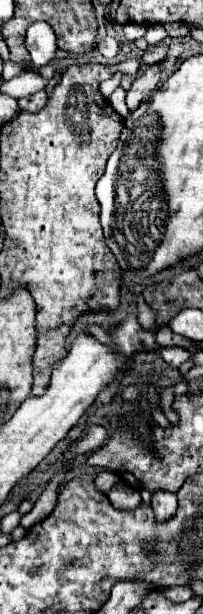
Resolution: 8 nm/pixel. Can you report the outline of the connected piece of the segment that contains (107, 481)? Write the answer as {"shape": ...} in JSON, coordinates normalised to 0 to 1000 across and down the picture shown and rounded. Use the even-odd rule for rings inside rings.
{"shape":[[[512,765],[512,769],[473,772],[463,788],[473,788],[473,798],[502,798],[502,805],[532,805],[552,798],[552,792],[571,788],[571,782],[581,782],[571,772],[542,772],[532,765]]]}

